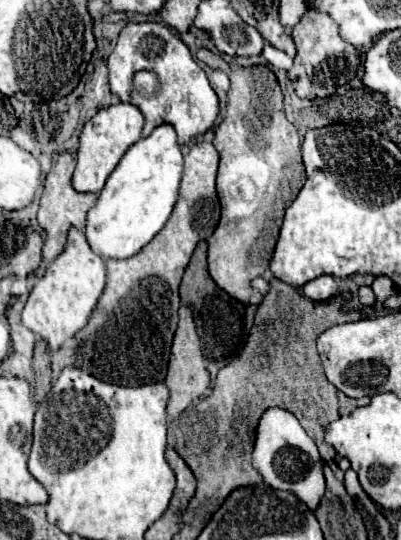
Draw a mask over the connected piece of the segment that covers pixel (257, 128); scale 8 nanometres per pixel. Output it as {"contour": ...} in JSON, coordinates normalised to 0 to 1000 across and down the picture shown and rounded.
{"contour":[[[509,89],[494,93],[489,104],[524,126],[544,126],[564,133],[579,152],[569,170],[574,178],[569,211],[554,222],[554,230],[539,237],[539,252],[534,252],[534,270],[549,281],[549,315],[539,330],[539,352],[549,367],[554,404],[539,430],[519,441],[519,496],[524,496],[524,511],[554,537],[564,537],[594,559],[618,563],[628,548],[628,530],[623,530],[628,504],[638,515],[668,500],[678,470],[683,470],[683,456],[693,444],[693,430],[703,419],[708,389],[718,374],[733,370],[733,359],[748,348],[748,337],[758,333],[748,256],[738,248],[738,237],[708,215],[703,170],[683,133],[668,122],[623,122],[623,126],[584,130],[544,100]]]}

